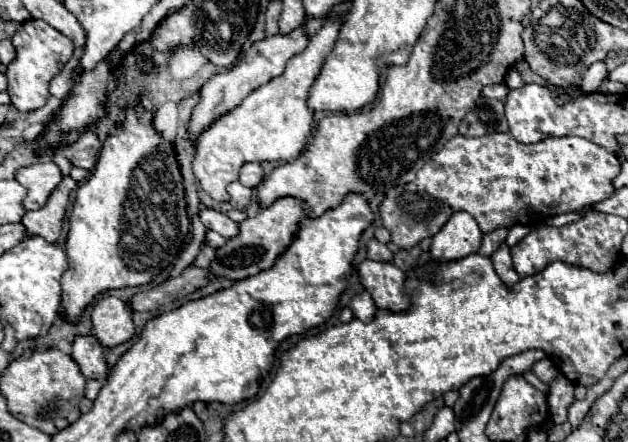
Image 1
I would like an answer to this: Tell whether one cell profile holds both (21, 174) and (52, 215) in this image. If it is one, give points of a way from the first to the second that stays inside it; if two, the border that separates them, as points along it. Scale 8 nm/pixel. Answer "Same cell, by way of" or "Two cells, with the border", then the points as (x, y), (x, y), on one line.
Two cells, with the border (27, 210), (38, 210), (43, 208), (43, 206), (47, 203), (48, 197), (52, 194), (52, 191), (54, 191), (54, 189), (62, 182), (63, 178)

